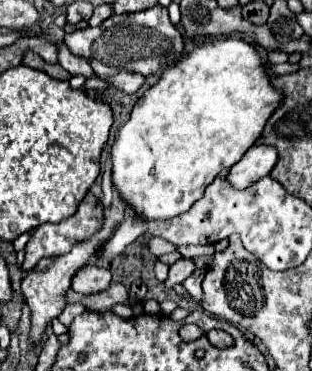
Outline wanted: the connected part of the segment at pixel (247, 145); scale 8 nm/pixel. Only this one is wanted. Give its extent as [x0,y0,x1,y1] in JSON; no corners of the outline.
[112,36,282,220]

